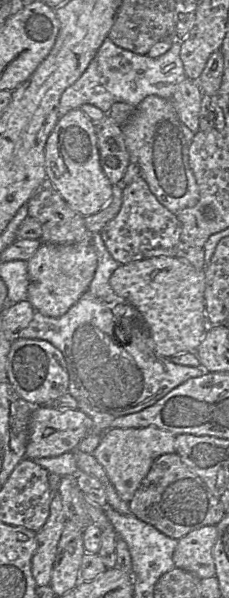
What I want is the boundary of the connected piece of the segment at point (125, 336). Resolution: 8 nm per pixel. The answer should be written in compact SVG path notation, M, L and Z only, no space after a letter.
M100 232L92 233L91 244L97 253L97 268L86 292L61 317L48 317L35 310L31 323L21 331L19 337L46 340L62 352L69 374L68 393L77 400L77 409L84 412L92 421L91 433L76 448L89 454L97 448L103 433L111 428L111 423L116 417L139 412L155 404L172 389L190 378L200 377L210 372L201 364L200 366L177 365L168 358L158 355L152 348L149 335L140 318L138 318L140 330L134 331L130 323L122 323L122 321L127 321L123 318L124 311L138 312L126 299L118 296L110 286L110 277L121 264L107 250Z

